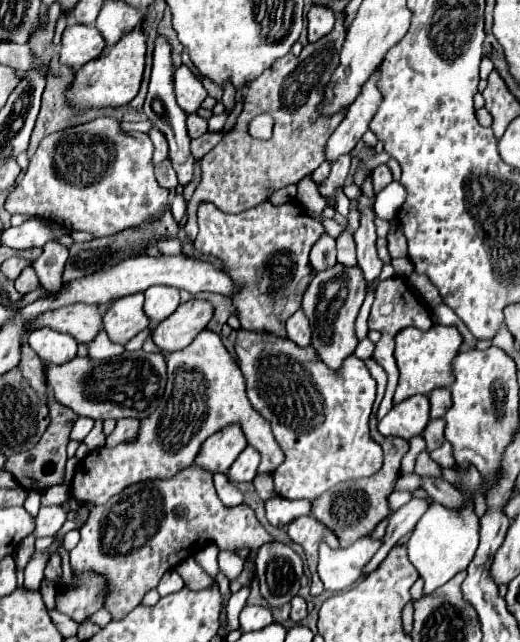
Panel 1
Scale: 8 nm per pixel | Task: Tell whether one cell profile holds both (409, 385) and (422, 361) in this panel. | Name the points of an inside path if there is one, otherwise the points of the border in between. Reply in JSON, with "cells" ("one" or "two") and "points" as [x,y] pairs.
{"cells":"one","points":[[416,374]]}

